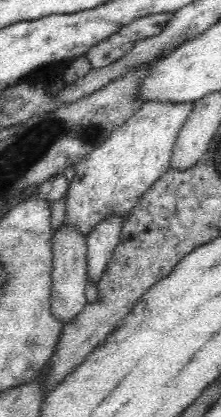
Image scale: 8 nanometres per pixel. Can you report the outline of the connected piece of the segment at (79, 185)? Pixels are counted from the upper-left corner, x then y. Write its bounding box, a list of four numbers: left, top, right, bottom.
[66,100,193,236]

